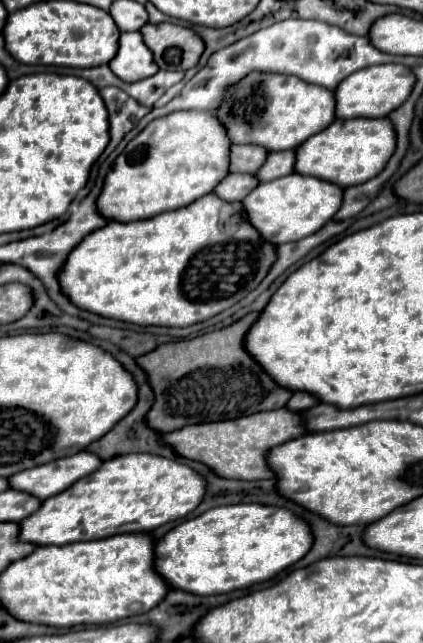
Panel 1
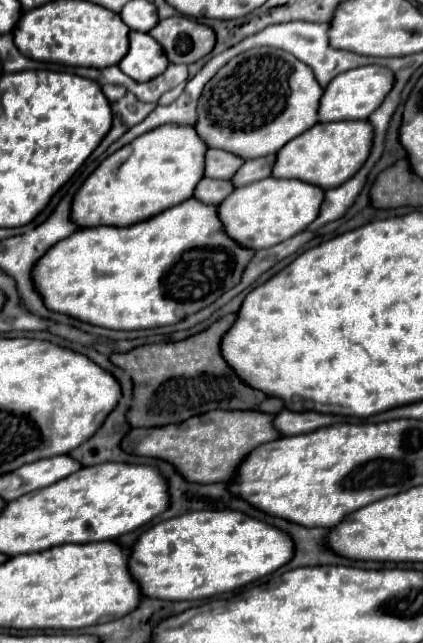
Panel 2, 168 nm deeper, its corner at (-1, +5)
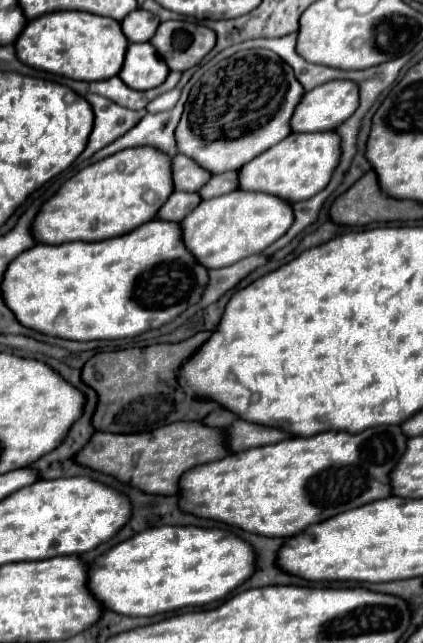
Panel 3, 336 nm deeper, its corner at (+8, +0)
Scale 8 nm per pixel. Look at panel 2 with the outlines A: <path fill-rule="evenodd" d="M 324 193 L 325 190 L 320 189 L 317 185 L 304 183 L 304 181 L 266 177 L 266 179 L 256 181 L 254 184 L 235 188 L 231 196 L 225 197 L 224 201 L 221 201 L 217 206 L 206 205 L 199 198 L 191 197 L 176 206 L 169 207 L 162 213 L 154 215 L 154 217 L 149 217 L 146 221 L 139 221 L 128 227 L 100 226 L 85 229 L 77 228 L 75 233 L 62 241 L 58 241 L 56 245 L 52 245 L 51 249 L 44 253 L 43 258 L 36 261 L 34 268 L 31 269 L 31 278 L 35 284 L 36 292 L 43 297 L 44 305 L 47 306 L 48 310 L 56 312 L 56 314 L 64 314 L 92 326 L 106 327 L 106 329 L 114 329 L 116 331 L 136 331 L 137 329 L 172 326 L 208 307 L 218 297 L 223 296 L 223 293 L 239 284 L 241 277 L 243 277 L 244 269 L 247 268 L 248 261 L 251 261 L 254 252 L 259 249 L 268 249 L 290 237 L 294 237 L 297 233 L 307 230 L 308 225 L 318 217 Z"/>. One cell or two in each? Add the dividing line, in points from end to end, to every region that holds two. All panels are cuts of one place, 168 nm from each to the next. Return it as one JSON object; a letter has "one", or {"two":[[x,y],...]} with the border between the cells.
{"A":{"two":[[217,206],[217,213],[223,230],[240,245],[244,245],[254,251]]}}

